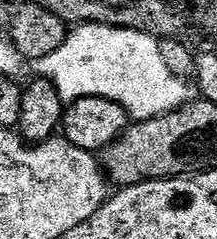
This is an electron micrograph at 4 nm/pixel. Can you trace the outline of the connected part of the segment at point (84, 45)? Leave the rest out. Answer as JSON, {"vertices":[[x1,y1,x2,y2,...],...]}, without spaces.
{"vertices":[[83,24,75,28,74,37,67,39,62,49,39,60,38,67,39,74,49,79,66,101,106,97,123,105,136,121,176,111,194,99,193,88,166,69,166,61,160,56,160,40,130,29]]}

